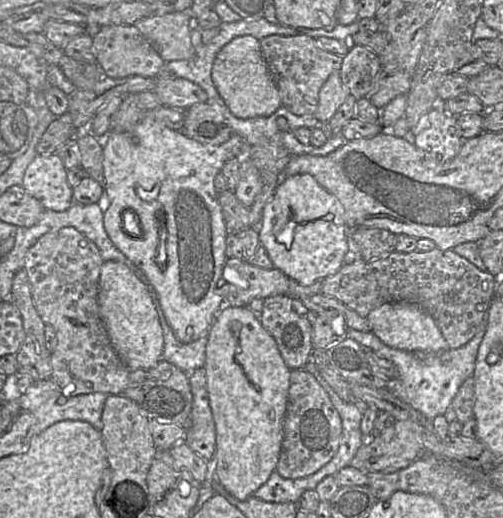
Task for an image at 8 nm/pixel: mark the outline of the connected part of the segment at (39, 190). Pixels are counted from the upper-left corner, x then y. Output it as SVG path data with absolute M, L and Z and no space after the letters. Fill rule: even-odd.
M56 153L37 154L24 172L22 186L44 209L64 211L74 203L66 172Z

